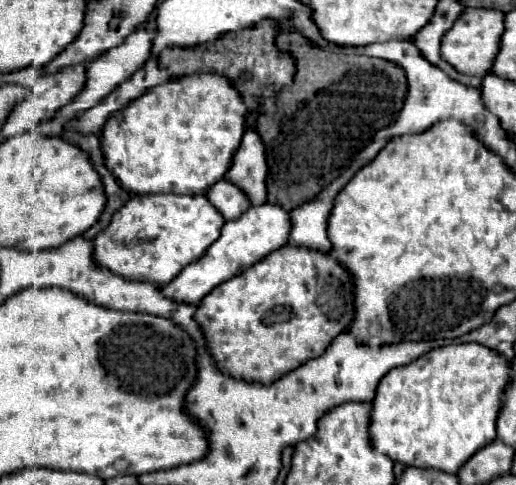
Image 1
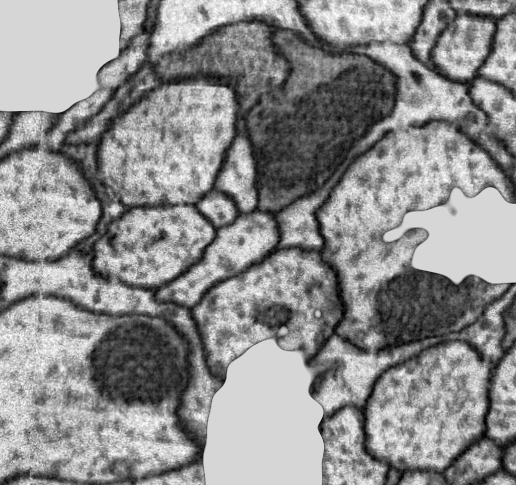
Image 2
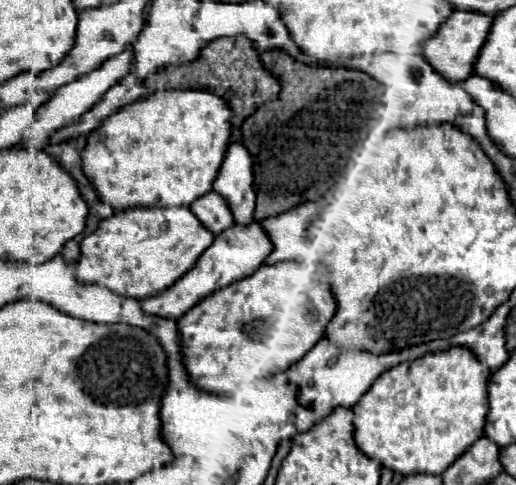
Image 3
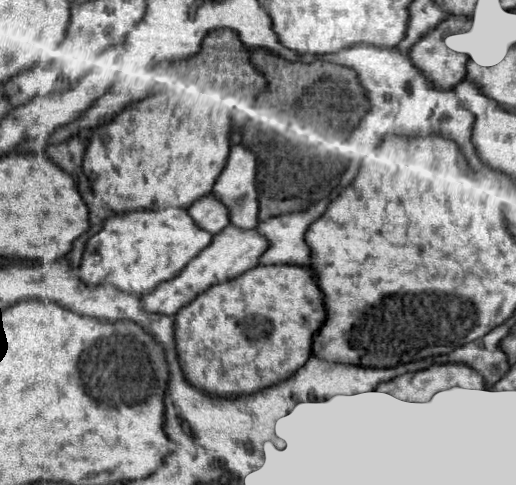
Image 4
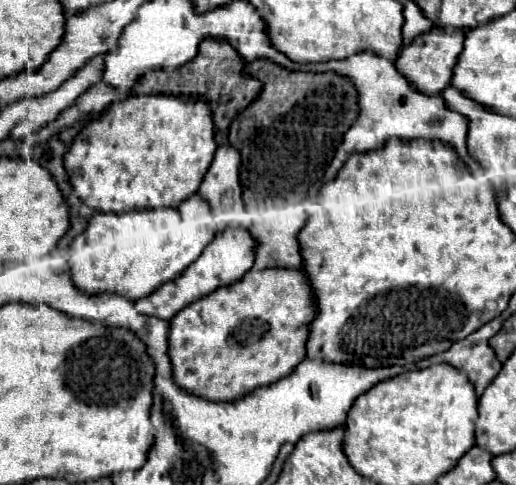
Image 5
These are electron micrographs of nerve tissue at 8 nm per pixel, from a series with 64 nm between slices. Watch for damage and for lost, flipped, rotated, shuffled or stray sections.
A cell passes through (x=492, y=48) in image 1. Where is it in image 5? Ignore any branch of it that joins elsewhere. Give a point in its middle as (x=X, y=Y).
(x=428, y=64)

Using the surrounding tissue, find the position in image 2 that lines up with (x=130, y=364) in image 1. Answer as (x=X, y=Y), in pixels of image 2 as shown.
(x=134, y=365)

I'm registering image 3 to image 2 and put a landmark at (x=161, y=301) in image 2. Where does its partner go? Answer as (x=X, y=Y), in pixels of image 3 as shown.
(x=154, y=308)

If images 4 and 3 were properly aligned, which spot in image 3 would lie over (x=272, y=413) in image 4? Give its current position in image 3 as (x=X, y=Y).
(x=266, y=402)

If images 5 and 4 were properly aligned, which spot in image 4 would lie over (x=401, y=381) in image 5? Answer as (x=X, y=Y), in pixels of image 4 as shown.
(x=401, y=384)

